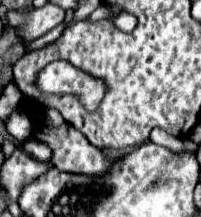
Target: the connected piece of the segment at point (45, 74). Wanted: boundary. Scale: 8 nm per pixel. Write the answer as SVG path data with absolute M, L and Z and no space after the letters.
M55 61L41 69L35 77L35 87L45 95L75 95L87 111L97 111L109 91L103 79L79 71L69 61Z

